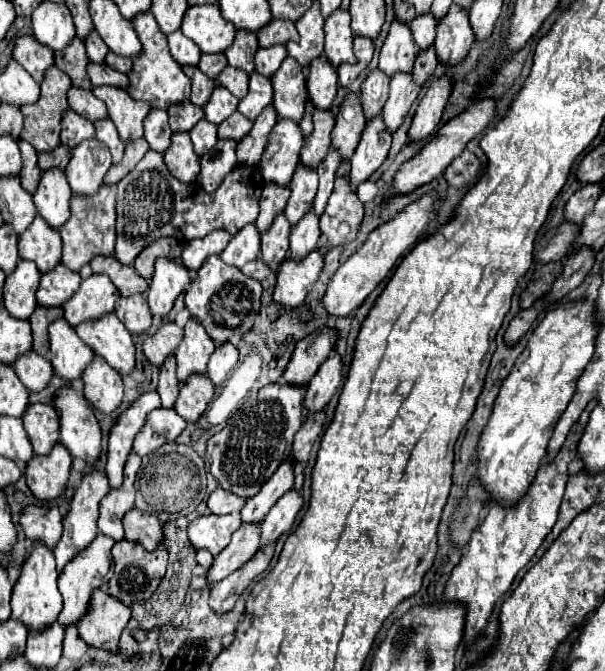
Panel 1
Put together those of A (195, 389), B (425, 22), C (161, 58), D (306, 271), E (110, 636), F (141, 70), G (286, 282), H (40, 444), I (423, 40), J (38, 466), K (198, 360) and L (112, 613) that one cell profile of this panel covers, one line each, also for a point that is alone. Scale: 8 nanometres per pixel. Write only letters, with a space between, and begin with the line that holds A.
A
B I
C F
D G
E L
H
J
K

